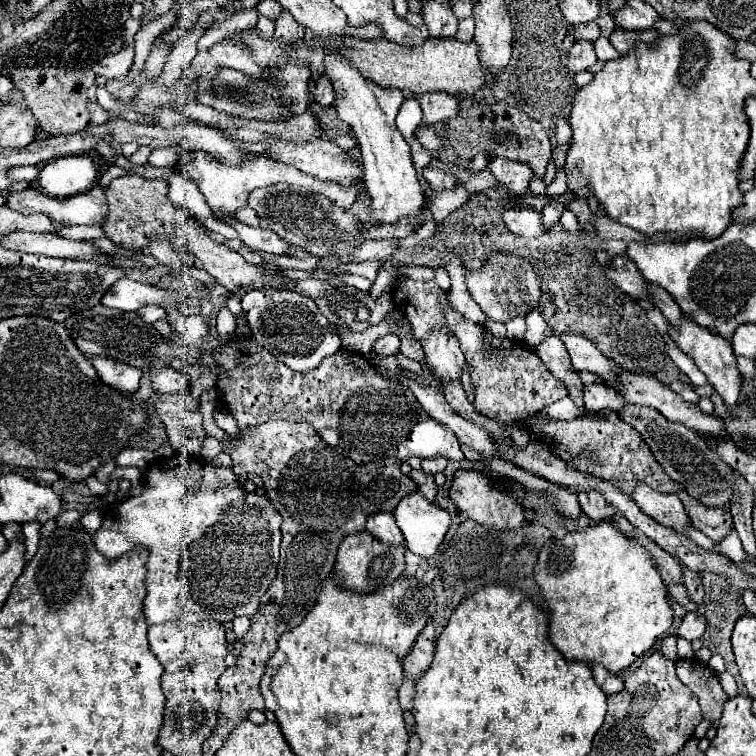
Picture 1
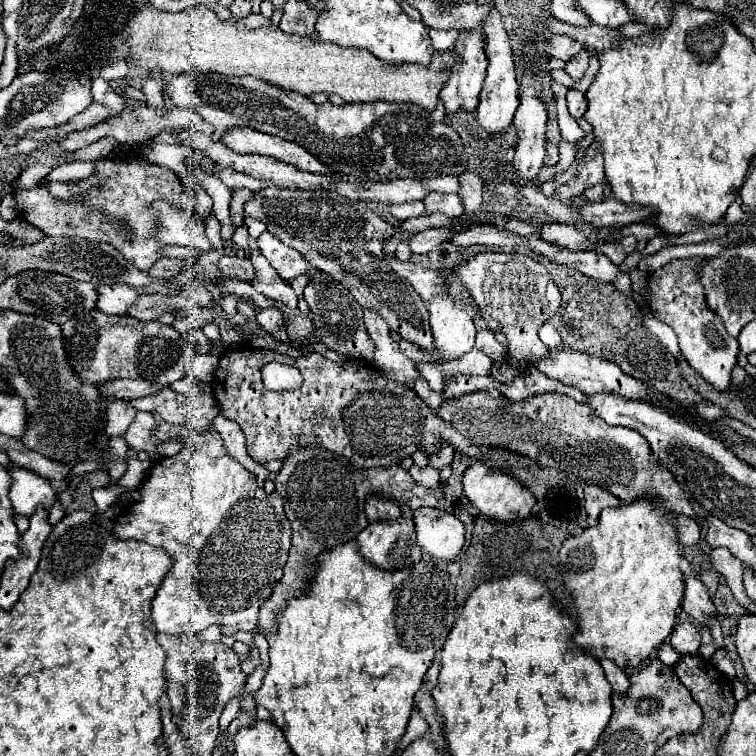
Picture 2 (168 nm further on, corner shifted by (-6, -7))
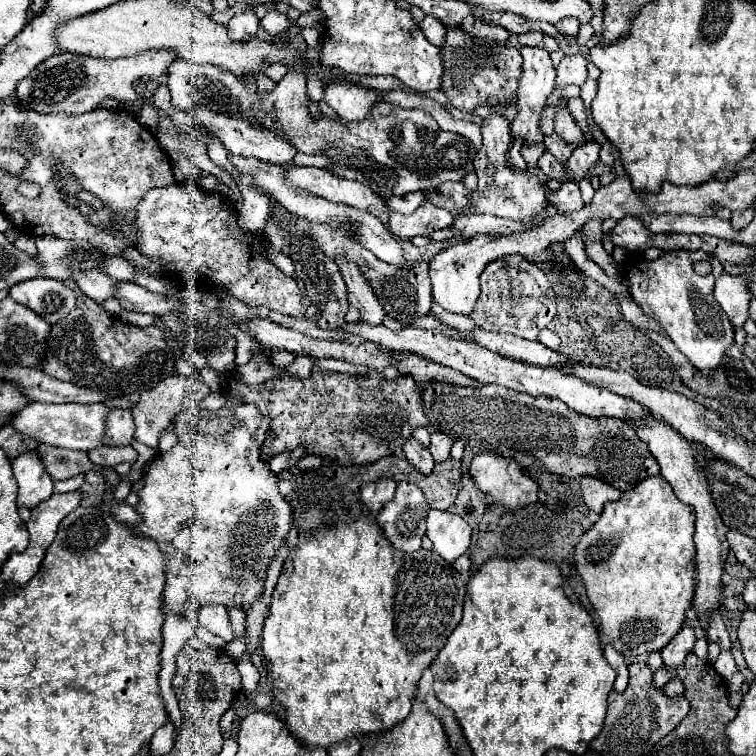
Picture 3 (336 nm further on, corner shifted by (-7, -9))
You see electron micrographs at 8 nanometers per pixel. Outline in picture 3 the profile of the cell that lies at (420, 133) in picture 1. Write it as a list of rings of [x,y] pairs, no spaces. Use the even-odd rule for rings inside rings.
[[[177,59],[169,65],[167,87],[175,109],[191,113],[193,107],[203,105],[225,115],[257,119],[265,129],[281,133],[297,151],[307,155],[327,155],[331,159],[325,167],[327,171],[343,179],[365,183],[379,197],[435,189],[445,181],[459,181],[473,171],[473,143],[457,133],[441,131],[437,121],[425,111],[391,107],[391,103],[381,101],[363,121],[343,121],[327,115],[313,121],[309,113],[305,75],[301,69],[289,71],[269,93],[251,93],[243,77],[225,71],[223,67],[197,65]]]

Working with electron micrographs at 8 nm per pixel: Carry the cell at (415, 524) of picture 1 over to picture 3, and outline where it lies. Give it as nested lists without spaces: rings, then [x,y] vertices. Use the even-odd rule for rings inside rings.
[[[431,509],[427,515],[427,537],[431,539],[435,551],[453,563],[467,551],[471,541],[471,527],[451,511]]]

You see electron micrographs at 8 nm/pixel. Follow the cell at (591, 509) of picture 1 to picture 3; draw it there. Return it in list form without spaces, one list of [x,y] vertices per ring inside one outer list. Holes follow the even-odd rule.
[[[583,477],[581,489],[583,489],[585,505],[595,513],[601,513],[607,501],[619,501],[621,499],[621,493],[617,489],[613,489],[611,485],[607,485],[599,479],[593,479],[593,477]]]

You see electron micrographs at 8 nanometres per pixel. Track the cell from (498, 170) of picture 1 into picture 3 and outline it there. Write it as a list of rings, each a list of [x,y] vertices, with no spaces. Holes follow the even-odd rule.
[[[521,47],[523,57],[523,73],[519,77],[519,91],[517,91],[517,117],[511,123],[511,135],[521,141],[521,145],[543,145],[543,131],[541,131],[541,115],[545,103],[551,93],[555,93],[555,69],[551,65],[549,53],[541,47]]]

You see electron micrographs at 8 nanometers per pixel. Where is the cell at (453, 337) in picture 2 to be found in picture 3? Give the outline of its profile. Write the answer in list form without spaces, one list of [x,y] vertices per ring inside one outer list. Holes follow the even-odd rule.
[[[537,229],[517,233],[517,235],[501,235],[501,237],[491,237],[491,235],[475,235],[473,239],[461,241],[457,245],[451,245],[437,253],[429,261],[429,279],[433,285],[433,301],[441,305],[445,311],[459,313],[469,317],[473,313],[473,307],[479,299],[479,275],[483,267],[503,255],[523,255],[527,259],[535,257],[547,247],[541,247],[537,241]]]

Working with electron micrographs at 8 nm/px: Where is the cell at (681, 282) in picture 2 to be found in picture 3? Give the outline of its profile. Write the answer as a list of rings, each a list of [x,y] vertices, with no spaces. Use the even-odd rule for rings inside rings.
[[[667,251],[655,261],[647,261],[643,257],[637,259],[637,255],[631,255],[625,265],[625,277],[629,281],[633,301],[643,309],[645,315],[663,325],[677,349],[703,375],[713,375],[713,371],[717,371],[725,359],[725,351],[735,343],[733,325],[713,297],[715,275],[719,273],[717,269],[721,269],[719,259],[703,251]],[[703,259],[713,265],[713,271],[705,277],[693,271],[693,263]]]

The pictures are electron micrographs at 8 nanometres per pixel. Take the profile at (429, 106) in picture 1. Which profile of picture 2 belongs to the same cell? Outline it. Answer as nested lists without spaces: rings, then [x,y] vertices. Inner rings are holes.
[[[478,29],[460,33],[454,53],[458,63],[452,67],[452,75],[440,91],[440,99],[444,101],[448,115],[458,111],[474,111],[478,105],[478,95],[488,67],[488,57],[484,53],[484,33]]]

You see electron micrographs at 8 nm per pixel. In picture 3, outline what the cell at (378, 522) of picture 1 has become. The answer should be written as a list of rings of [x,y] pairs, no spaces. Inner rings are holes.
[[[383,479],[383,481],[377,481],[377,483],[369,483],[361,489],[361,501],[375,515],[385,507],[385,503],[393,501],[395,489],[397,489],[397,483],[393,479]]]

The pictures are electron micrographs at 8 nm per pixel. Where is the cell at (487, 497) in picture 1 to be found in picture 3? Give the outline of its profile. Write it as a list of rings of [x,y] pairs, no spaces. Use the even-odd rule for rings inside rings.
[[[479,453],[473,457],[469,473],[471,473],[471,479],[477,485],[477,489],[481,493],[485,493],[487,497],[491,497],[495,503],[503,505],[507,511],[517,511],[517,509],[533,505],[537,501],[537,489],[539,489],[537,483],[529,475],[525,475],[513,459],[505,459],[505,457],[491,455],[491,453]]]

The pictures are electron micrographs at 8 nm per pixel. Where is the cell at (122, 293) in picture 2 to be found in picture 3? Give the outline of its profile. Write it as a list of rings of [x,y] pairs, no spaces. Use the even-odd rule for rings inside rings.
[[[91,269],[91,271],[85,271],[85,273],[77,273],[73,279],[79,285],[81,293],[87,295],[89,299],[93,299],[99,305],[105,299],[115,297],[117,281],[113,277],[109,277],[109,275],[105,275],[105,273],[99,273],[99,271]]]

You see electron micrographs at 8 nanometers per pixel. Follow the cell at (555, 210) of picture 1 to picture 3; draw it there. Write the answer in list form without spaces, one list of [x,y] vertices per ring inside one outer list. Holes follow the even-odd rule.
[[[585,143],[577,147],[565,163],[565,169],[573,181],[589,177],[589,167],[599,161],[599,143]]]

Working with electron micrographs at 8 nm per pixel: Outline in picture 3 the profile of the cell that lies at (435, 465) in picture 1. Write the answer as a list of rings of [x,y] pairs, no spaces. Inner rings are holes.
[[[433,431],[431,433],[431,445],[429,445],[429,451],[433,455],[433,459],[437,463],[449,459],[449,453],[451,453],[451,447],[453,447],[453,439],[441,431]]]

